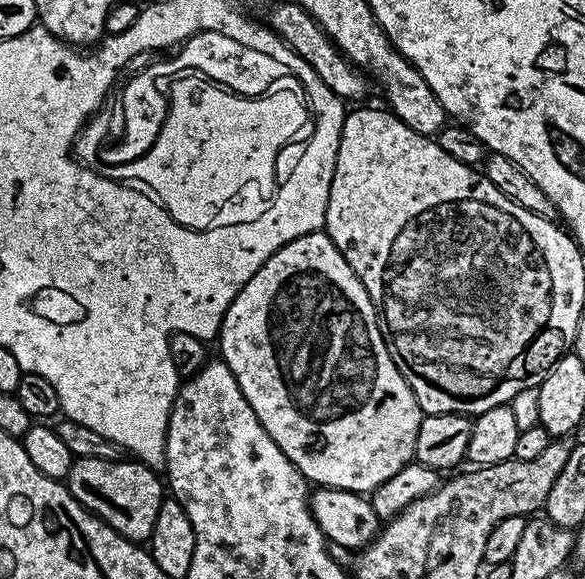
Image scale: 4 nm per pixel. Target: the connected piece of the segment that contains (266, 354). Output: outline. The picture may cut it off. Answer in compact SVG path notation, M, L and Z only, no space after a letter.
M322 230L303 234L299 238L287 242L287 246L283 246L275 254L271 254L271 258L267 258L267 262L263 262L263 266L259 266L259 270L251 278L251 282L247 282L243 286L243 290L239 290L235 302L231 302L225 320L221 323L220 340L220 359L225 361L231 374L235 374L235 378L239 382L239 390L243 390L243 394L247 398L251 410L255 410L263 430L267 430L267 434L271 434L275 446L279 446L279 450L283 450L283 454L287 454L287 458L291 458L291 462L305 475L310 485L369 494L383 482L387 482L387 478L399 474L399 470L403 470L403 466L414 459L415 438L419 434L423 415L421 407L417 404L411 386L407 386L403 374L399 374L395 362L391 362L391 354L387 354L387 346L383 342L383 334L377 324L377 311L367 290L363 290L363 282L359 282L355 270L351 270L351 266L347 266L347 258L343 258L343 254L339 254L339 250L335 246L335 242L331 242L328 232Z

